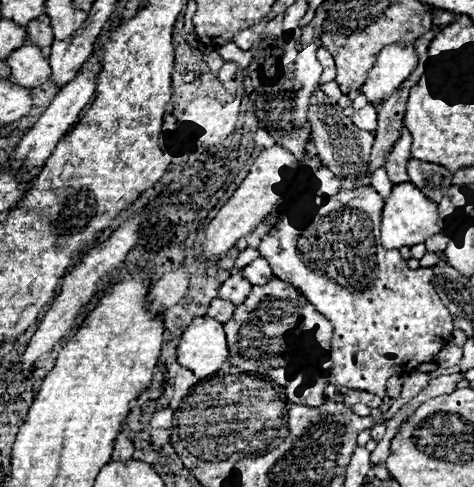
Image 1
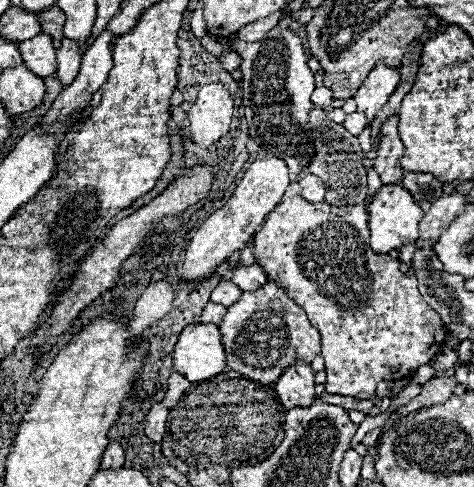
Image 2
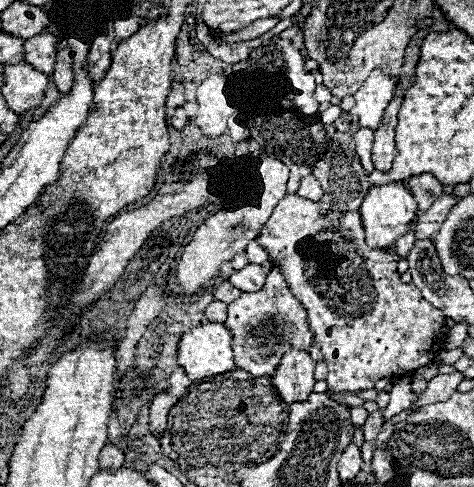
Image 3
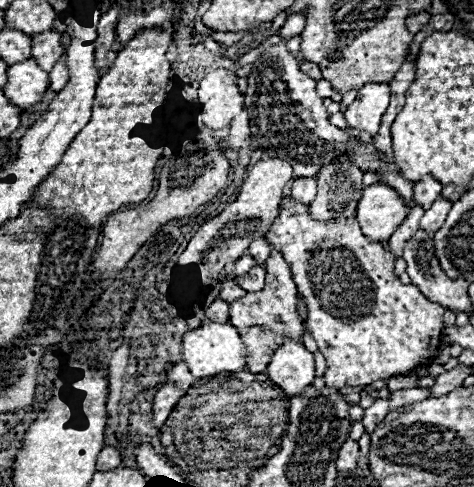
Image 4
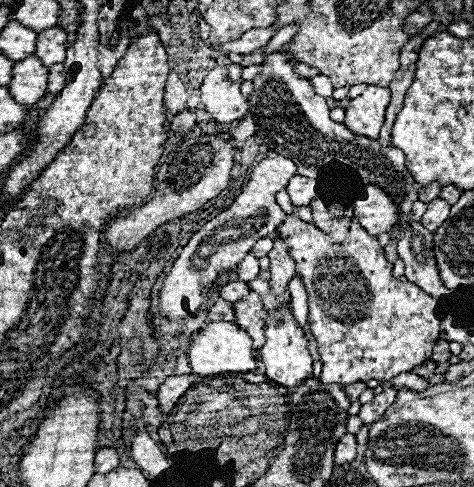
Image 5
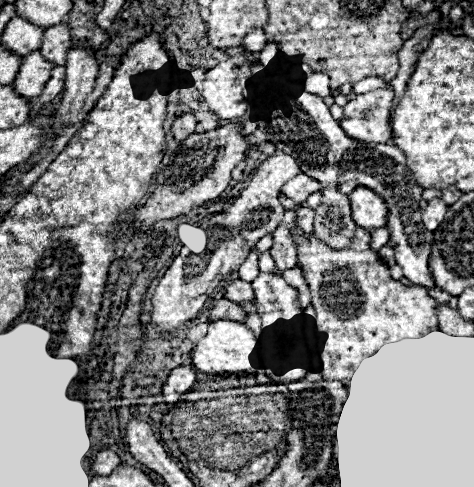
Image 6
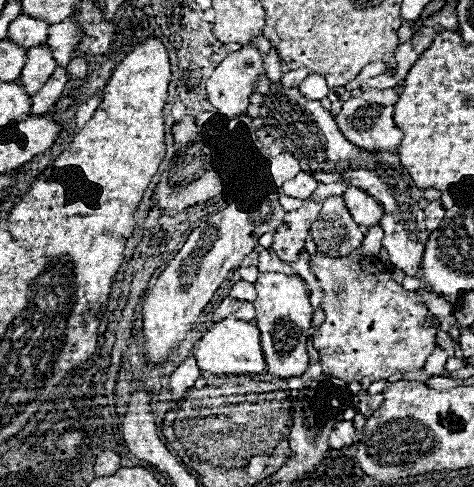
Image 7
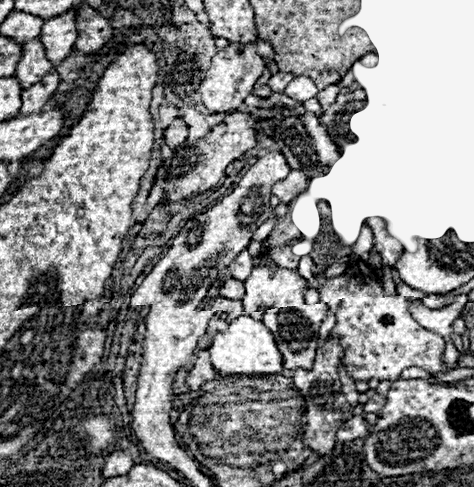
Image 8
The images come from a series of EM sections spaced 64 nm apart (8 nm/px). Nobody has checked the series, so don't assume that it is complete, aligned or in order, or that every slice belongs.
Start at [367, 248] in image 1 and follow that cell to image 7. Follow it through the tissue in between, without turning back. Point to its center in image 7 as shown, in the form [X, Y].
[373, 328]

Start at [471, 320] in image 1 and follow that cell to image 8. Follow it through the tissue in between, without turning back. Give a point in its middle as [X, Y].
[307, 149]

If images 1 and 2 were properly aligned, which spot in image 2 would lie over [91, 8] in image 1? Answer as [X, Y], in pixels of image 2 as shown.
[99, 0]

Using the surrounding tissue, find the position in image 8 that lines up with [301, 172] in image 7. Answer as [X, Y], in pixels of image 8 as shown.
[290, 172]

